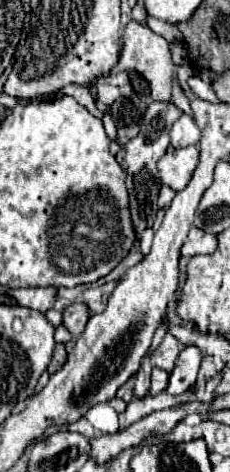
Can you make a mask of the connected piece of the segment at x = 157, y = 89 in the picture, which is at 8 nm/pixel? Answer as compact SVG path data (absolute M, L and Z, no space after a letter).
M130 20L126 24L122 40L124 40L124 46L120 50L120 60L106 76L112 76L112 74L118 74L122 70L132 68L148 80L154 100L166 100L168 102L170 100L170 90L172 90L172 74L174 74L174 64L172 64L172 58L170 58L170 44L162 36L152 32L148 26L144 26L136 20Z

